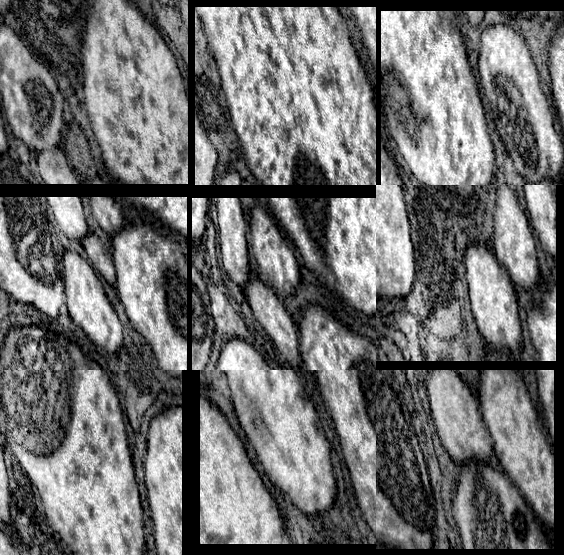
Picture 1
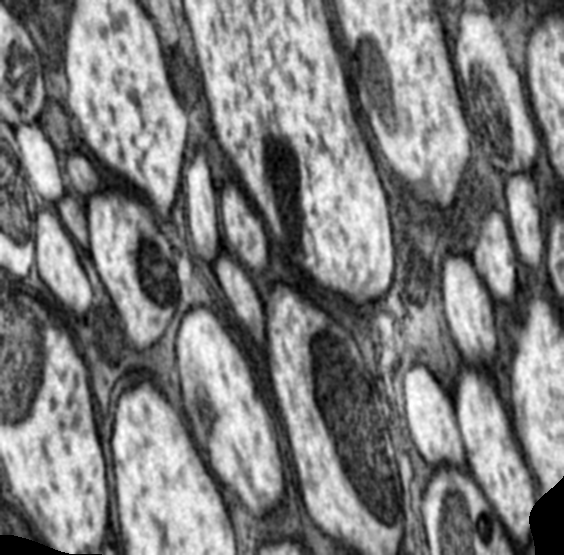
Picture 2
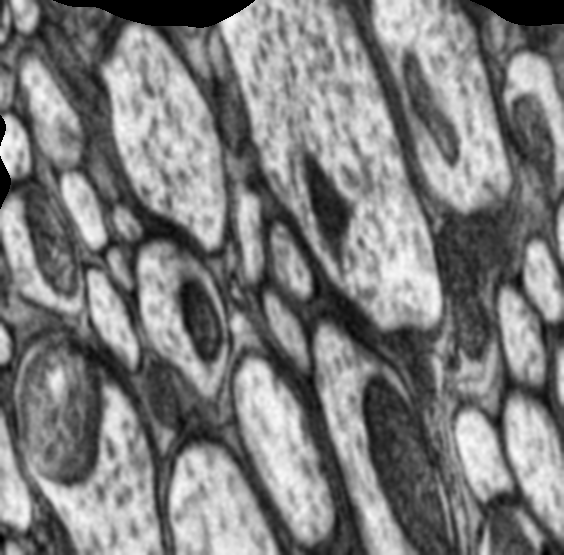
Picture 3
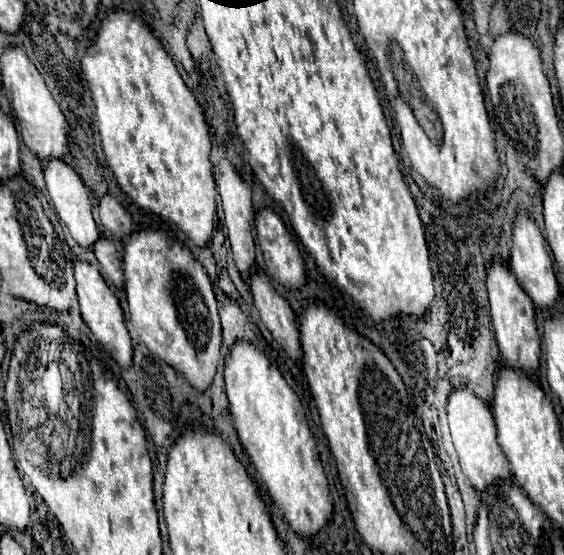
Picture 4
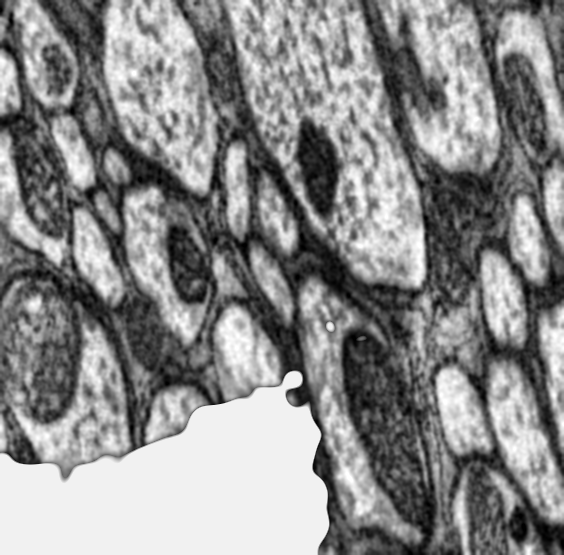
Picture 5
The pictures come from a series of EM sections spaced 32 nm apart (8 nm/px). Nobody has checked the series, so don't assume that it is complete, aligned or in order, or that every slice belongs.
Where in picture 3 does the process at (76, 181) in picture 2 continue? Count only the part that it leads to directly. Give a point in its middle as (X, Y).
(127, 224)

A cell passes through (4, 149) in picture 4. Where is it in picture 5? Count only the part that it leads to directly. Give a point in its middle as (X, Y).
(1, 77)

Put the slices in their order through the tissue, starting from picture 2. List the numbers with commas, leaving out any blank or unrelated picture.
2, 1, 5, 3, 4

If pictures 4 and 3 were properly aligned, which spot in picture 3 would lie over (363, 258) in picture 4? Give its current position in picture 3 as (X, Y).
(373, 269)

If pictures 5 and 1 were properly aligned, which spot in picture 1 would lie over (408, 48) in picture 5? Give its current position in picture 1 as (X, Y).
(394, 71)

